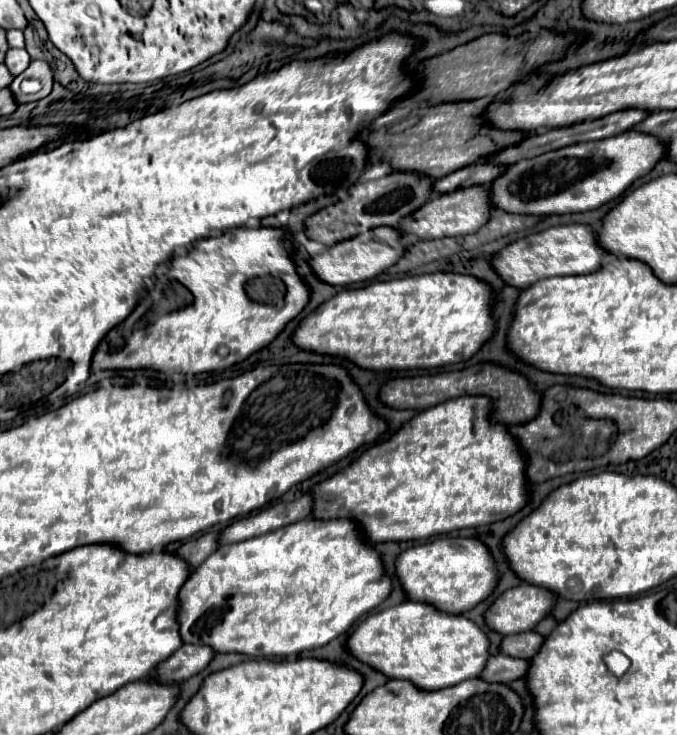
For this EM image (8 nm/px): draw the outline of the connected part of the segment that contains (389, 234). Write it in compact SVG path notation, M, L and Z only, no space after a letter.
M376 228L366 234L358 234L350 240L336 242L334 246L326 248L324 252L312 256L308 262L312 272L318 276L318 280L330 284L330 286L348 286L356 282L368 282L382 274L388 266L392 266L404 252L402 234L394 228Z

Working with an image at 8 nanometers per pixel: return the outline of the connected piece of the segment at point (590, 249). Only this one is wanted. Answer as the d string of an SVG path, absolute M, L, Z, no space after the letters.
M570 224L570 226L554 226L526 238L520 238L498 254L492 256L492 268L502 278L504 284L514 288L528 288L530 284L552 278L552 276L580 276L590 274L592 270L600 268L600 258L606 256L596 242L596 232L584 224Z

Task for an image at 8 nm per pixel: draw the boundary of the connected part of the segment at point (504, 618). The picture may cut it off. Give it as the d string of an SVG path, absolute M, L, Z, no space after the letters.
M520 584L500 594L484 612L484 622L498 634L520 634L532 630L554 606L554 596L548 590Z

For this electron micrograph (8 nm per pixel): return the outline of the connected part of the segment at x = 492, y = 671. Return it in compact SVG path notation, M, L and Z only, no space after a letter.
M494 654L488 658L488 662L478 678L484 682L512 682L512 680L522 678L526 674L526 670L528 670L528 660Z

